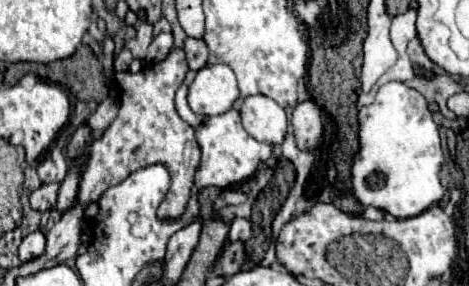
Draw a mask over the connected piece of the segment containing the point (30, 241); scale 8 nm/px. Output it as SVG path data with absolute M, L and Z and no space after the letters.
M35 230L27 234L19 246L19 260L29 262L39 258L45 252L45 234L41 230Z

